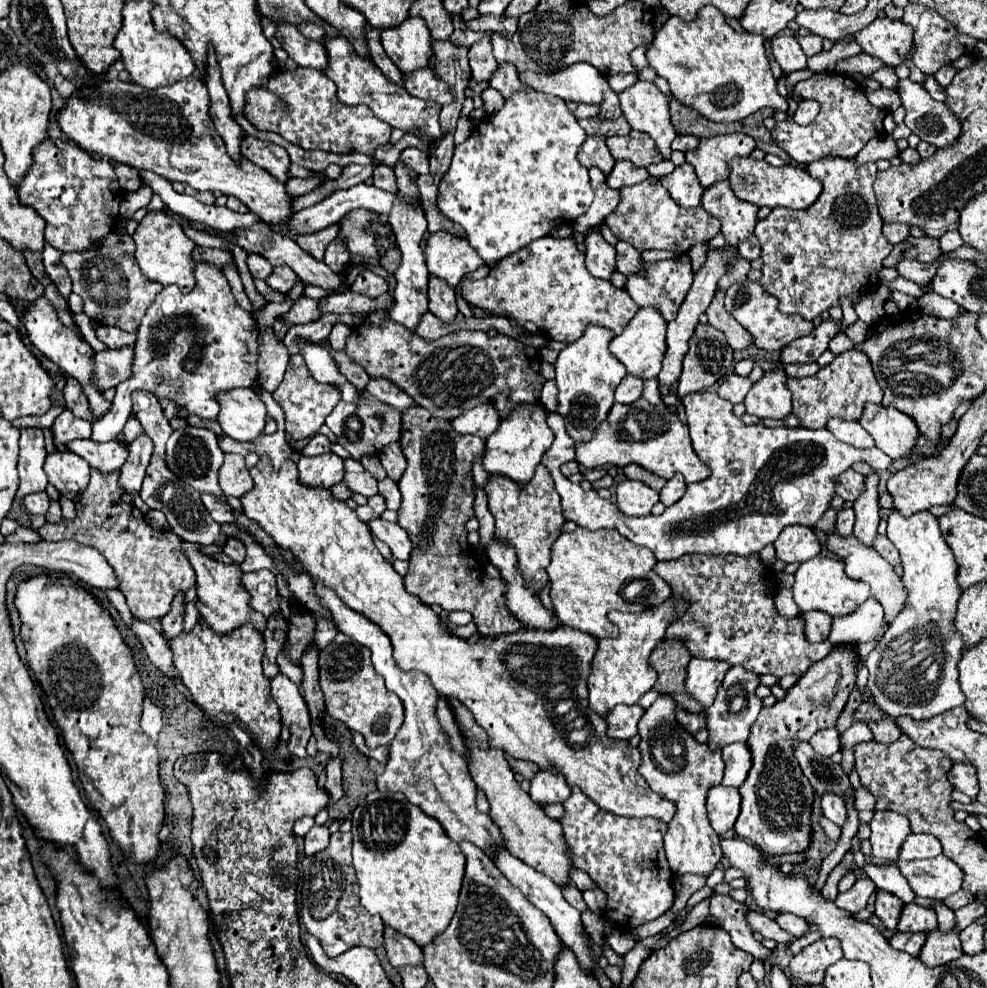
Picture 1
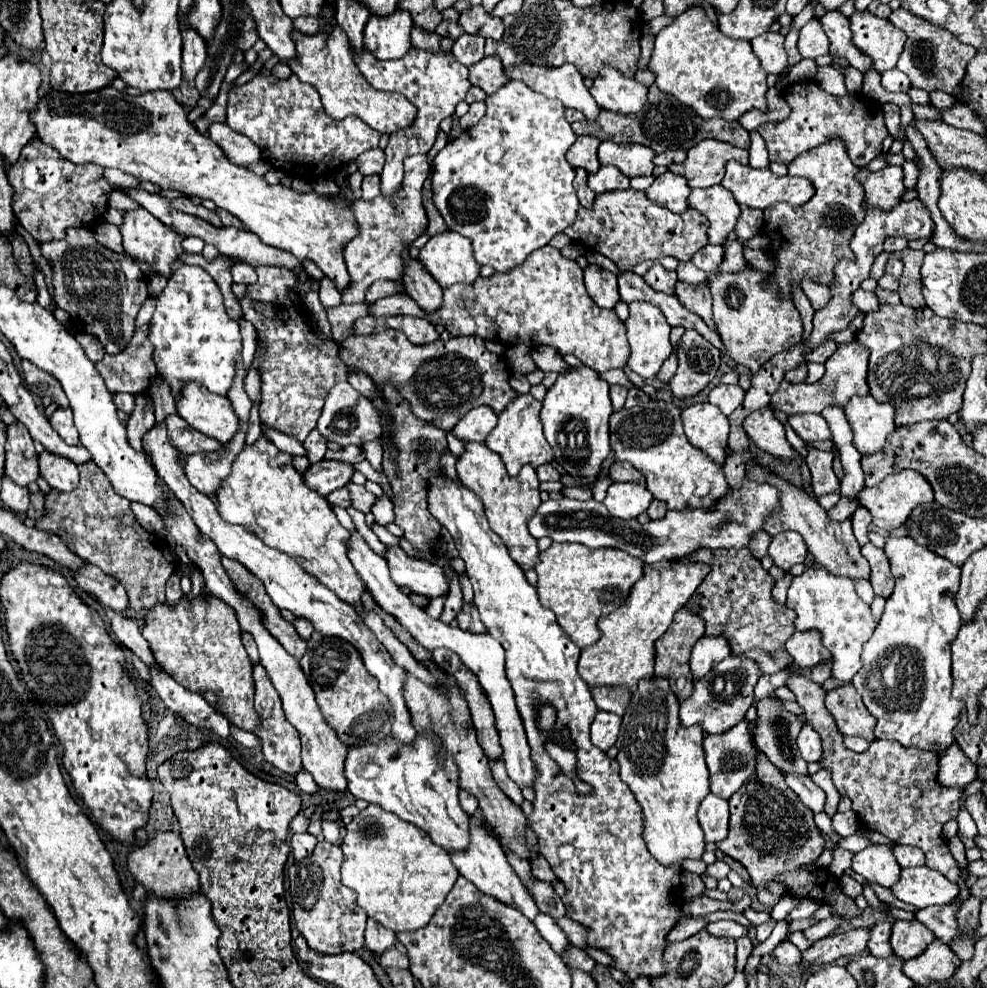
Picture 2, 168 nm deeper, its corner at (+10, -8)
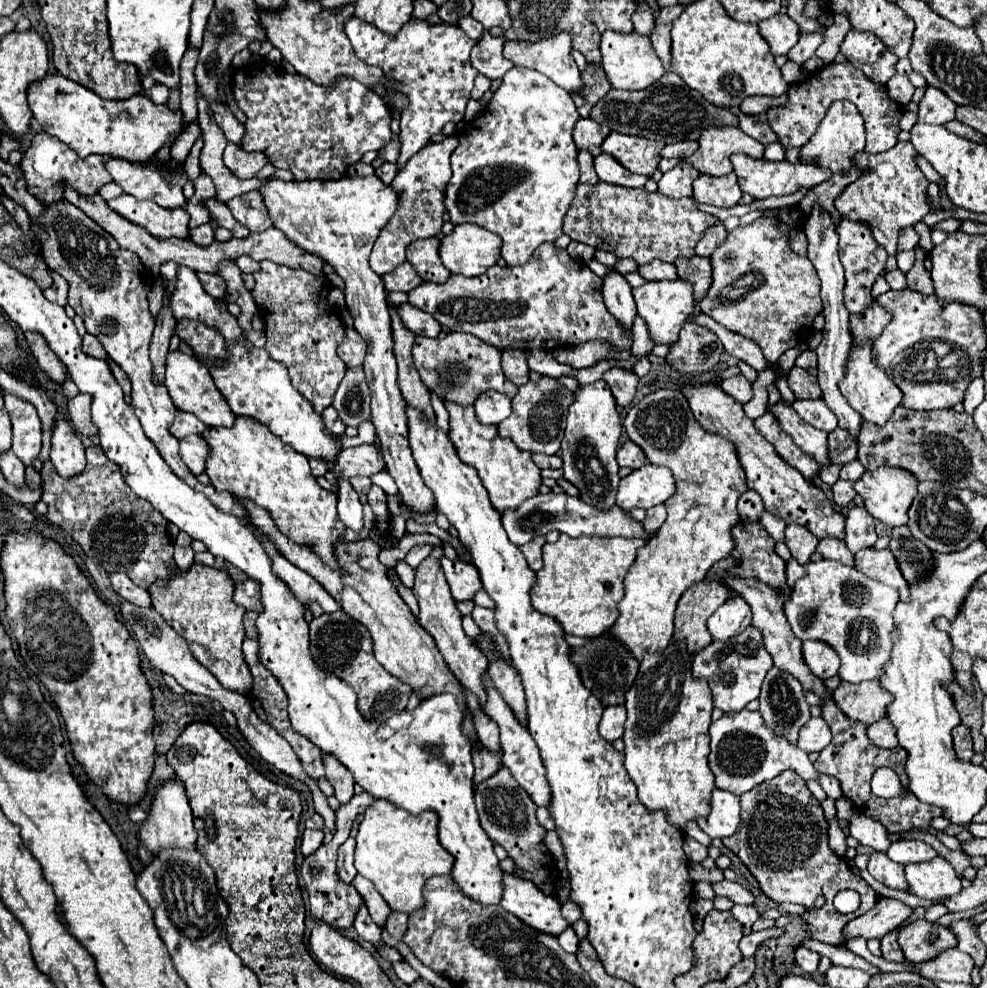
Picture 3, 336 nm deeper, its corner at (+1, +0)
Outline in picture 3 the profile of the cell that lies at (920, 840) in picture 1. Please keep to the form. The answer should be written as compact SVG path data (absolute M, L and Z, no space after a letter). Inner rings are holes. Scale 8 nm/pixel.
M905 839L905 841L897 841L891 843L891 847L887 849L887 857L891 861L897 861L901 865L909 865L909 863L919 863L919 861L929 861L933 859L937 853L933 847L929 847L923 841L915 841L915 839Z

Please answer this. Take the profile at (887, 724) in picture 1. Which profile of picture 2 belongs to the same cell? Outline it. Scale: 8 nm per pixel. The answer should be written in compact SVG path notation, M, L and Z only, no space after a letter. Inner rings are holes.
M852 683L828 691L826 709L832 713L840 733L874 741L874 717L864 707Z

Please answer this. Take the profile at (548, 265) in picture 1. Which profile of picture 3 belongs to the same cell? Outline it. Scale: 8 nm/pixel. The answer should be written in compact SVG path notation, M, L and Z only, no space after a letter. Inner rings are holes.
M543 243L535 249L535 255L523 267L499 267L493 265L479 277L451 275L445 283L421 283L409 293L409 303L431 313L449 331L463 331L479 337L481 341L497 347L499 351L521 349L529 351L535 347L553 351L559 347L579 345L585 341L605 339L615 349L631 349L633 339L621 331L613 315L607 311L601 295L603 281L579 259L573 259L565 249L553 243Z

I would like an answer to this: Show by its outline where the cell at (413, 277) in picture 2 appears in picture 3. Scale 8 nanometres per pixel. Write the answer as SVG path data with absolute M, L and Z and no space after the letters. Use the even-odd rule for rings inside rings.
M437 237L411 243L407 247L407 261L413 263L413 267L425 281L445 283L451 275L439 259L439 239Z

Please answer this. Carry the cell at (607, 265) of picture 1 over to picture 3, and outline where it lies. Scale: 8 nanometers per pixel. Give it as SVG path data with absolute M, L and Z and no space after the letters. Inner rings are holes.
M611 271L603 279L603 299L609 313L617 319L619 325L625 327L627 335L633 333L633 321L637 317L637 307L631 295L631 285L623 279L621 273Z

